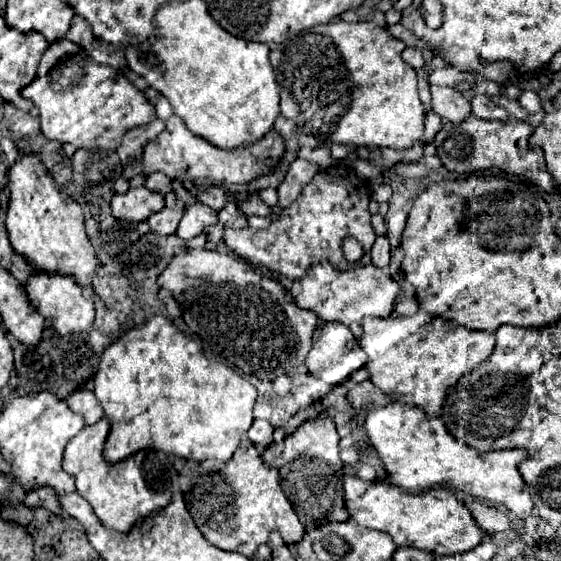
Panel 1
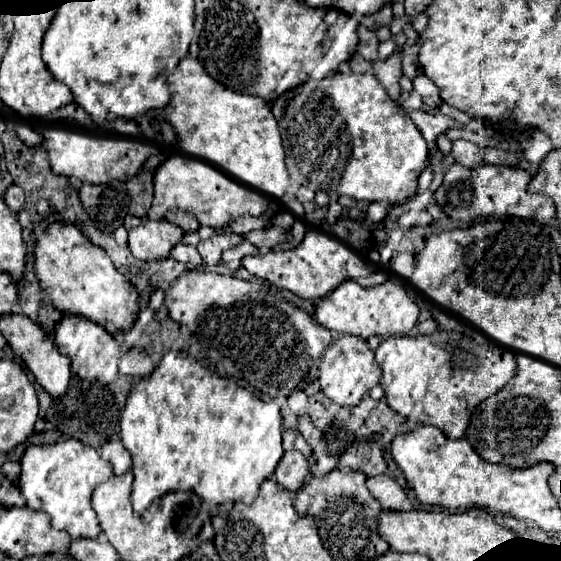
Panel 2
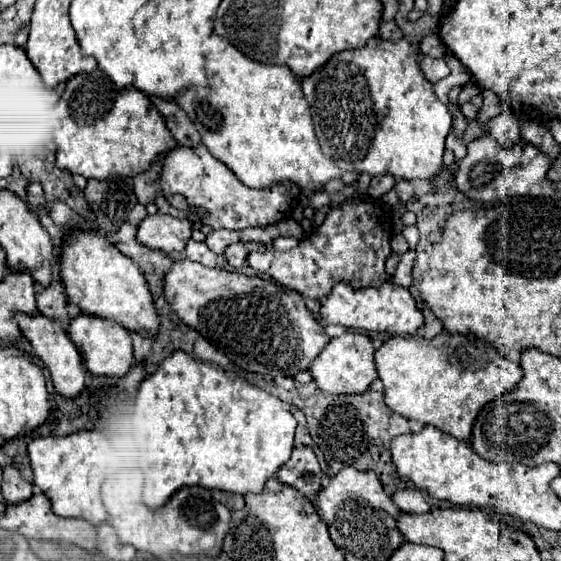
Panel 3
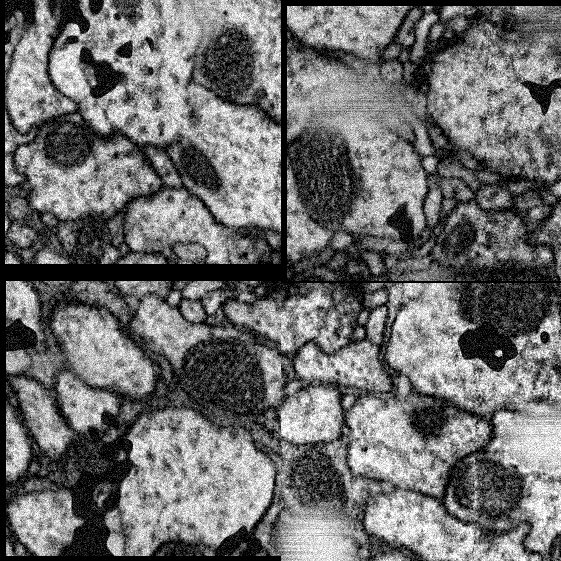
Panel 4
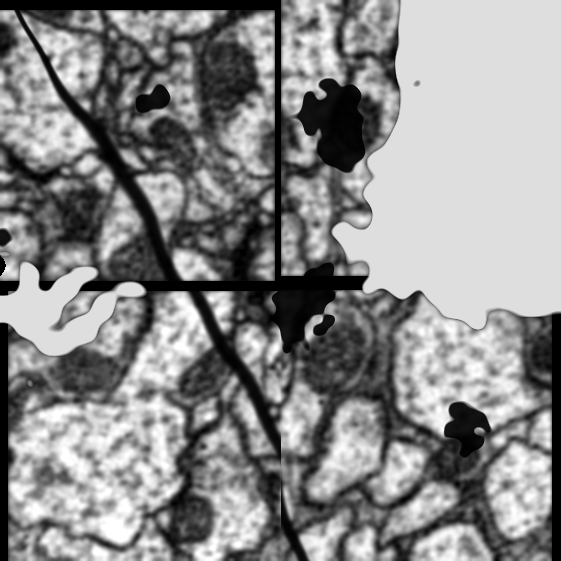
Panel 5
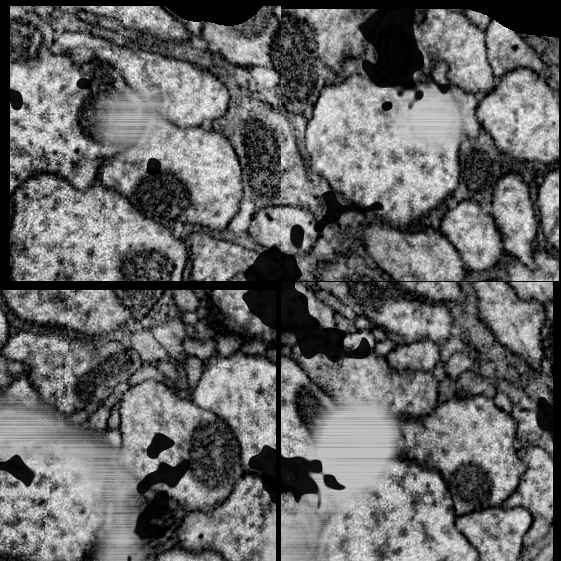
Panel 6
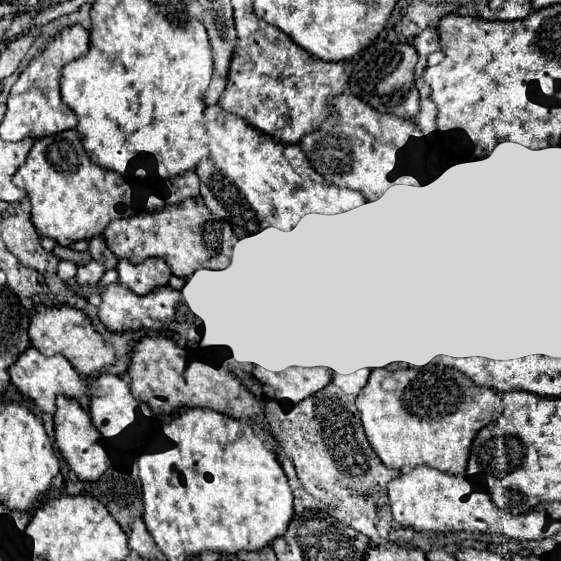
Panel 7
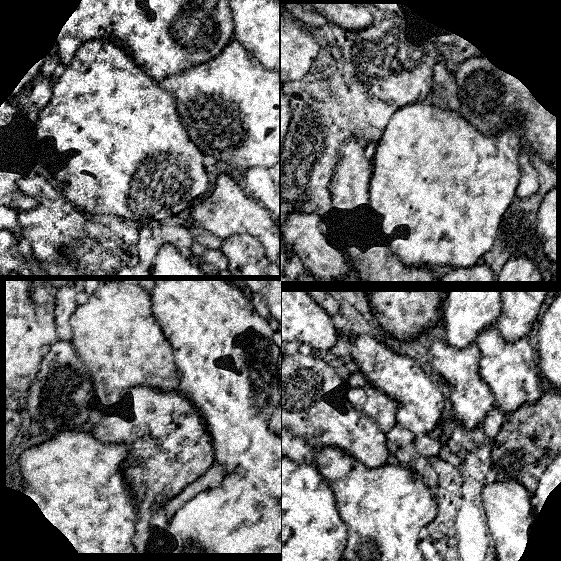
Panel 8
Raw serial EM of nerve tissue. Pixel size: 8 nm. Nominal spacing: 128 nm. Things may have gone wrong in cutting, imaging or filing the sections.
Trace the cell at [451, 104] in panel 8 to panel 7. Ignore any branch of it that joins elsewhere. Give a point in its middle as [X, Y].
[262, 560]

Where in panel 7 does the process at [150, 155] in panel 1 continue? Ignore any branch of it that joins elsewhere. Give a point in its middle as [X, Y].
[188, 237]

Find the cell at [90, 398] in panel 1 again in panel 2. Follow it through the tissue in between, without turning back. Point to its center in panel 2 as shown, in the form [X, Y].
[113, 451]

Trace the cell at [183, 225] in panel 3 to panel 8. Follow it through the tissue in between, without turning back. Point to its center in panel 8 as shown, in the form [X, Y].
[379, 406]

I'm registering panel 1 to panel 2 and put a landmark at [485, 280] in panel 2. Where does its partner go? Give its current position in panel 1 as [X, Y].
[477, 242]

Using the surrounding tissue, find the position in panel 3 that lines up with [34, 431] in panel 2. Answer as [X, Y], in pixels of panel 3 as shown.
[44, 414]

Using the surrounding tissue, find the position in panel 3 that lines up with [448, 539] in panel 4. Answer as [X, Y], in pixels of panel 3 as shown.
[472, 485]

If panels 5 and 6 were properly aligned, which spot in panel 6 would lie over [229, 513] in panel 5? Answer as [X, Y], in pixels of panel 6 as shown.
[471, 448]

